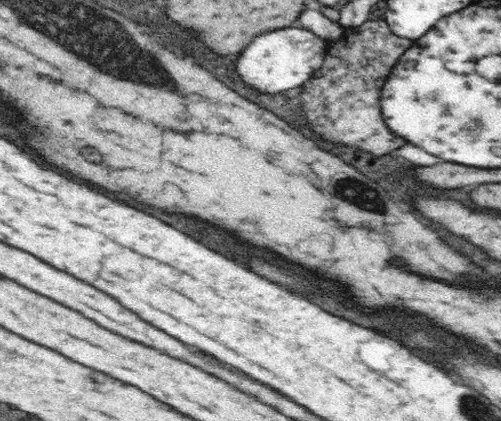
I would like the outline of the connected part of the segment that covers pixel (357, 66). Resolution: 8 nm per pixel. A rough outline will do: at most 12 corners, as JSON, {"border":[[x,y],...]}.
{"border":[[346,27],[300,108],[322,140],[384,156],[406,142],[378,90],[413,40]]}

